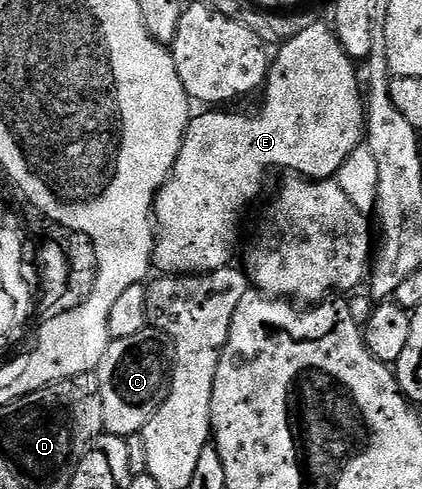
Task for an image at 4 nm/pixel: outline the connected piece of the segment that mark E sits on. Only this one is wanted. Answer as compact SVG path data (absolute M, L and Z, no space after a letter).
M313 23L310 27L302 29L298 35L293 35L285 44L282 42L276 48L269 64L269 75L265 78L263 94L265 100L261 103L261 108L254 115L240 115L233 109L205 109L202 115L194 114L189 120L185 130L185 140L181 143L179 157L173 166L173 172L165 180L157 191L157 197L153 200L153 217L155 220L155 242L153 244L153 262L152 266L157 267L158 272L165 275L205 275L208 271L218 271L224 267L230 266L234 262L233 250L237 247L237 230L241 227L241 214L256 201L261 195L261 190L265 187L265 174L272 167L282 167L283 170L289 171L294 176L303 179L333 179L337 171L351 157L354 149L362 146L363 136L365 134L365 112L367 110L366 100L363 98L363 87L357 84L357 71L354 60L349 58L347 53L341 47L336 35L333 33L332 26L321 23Z

